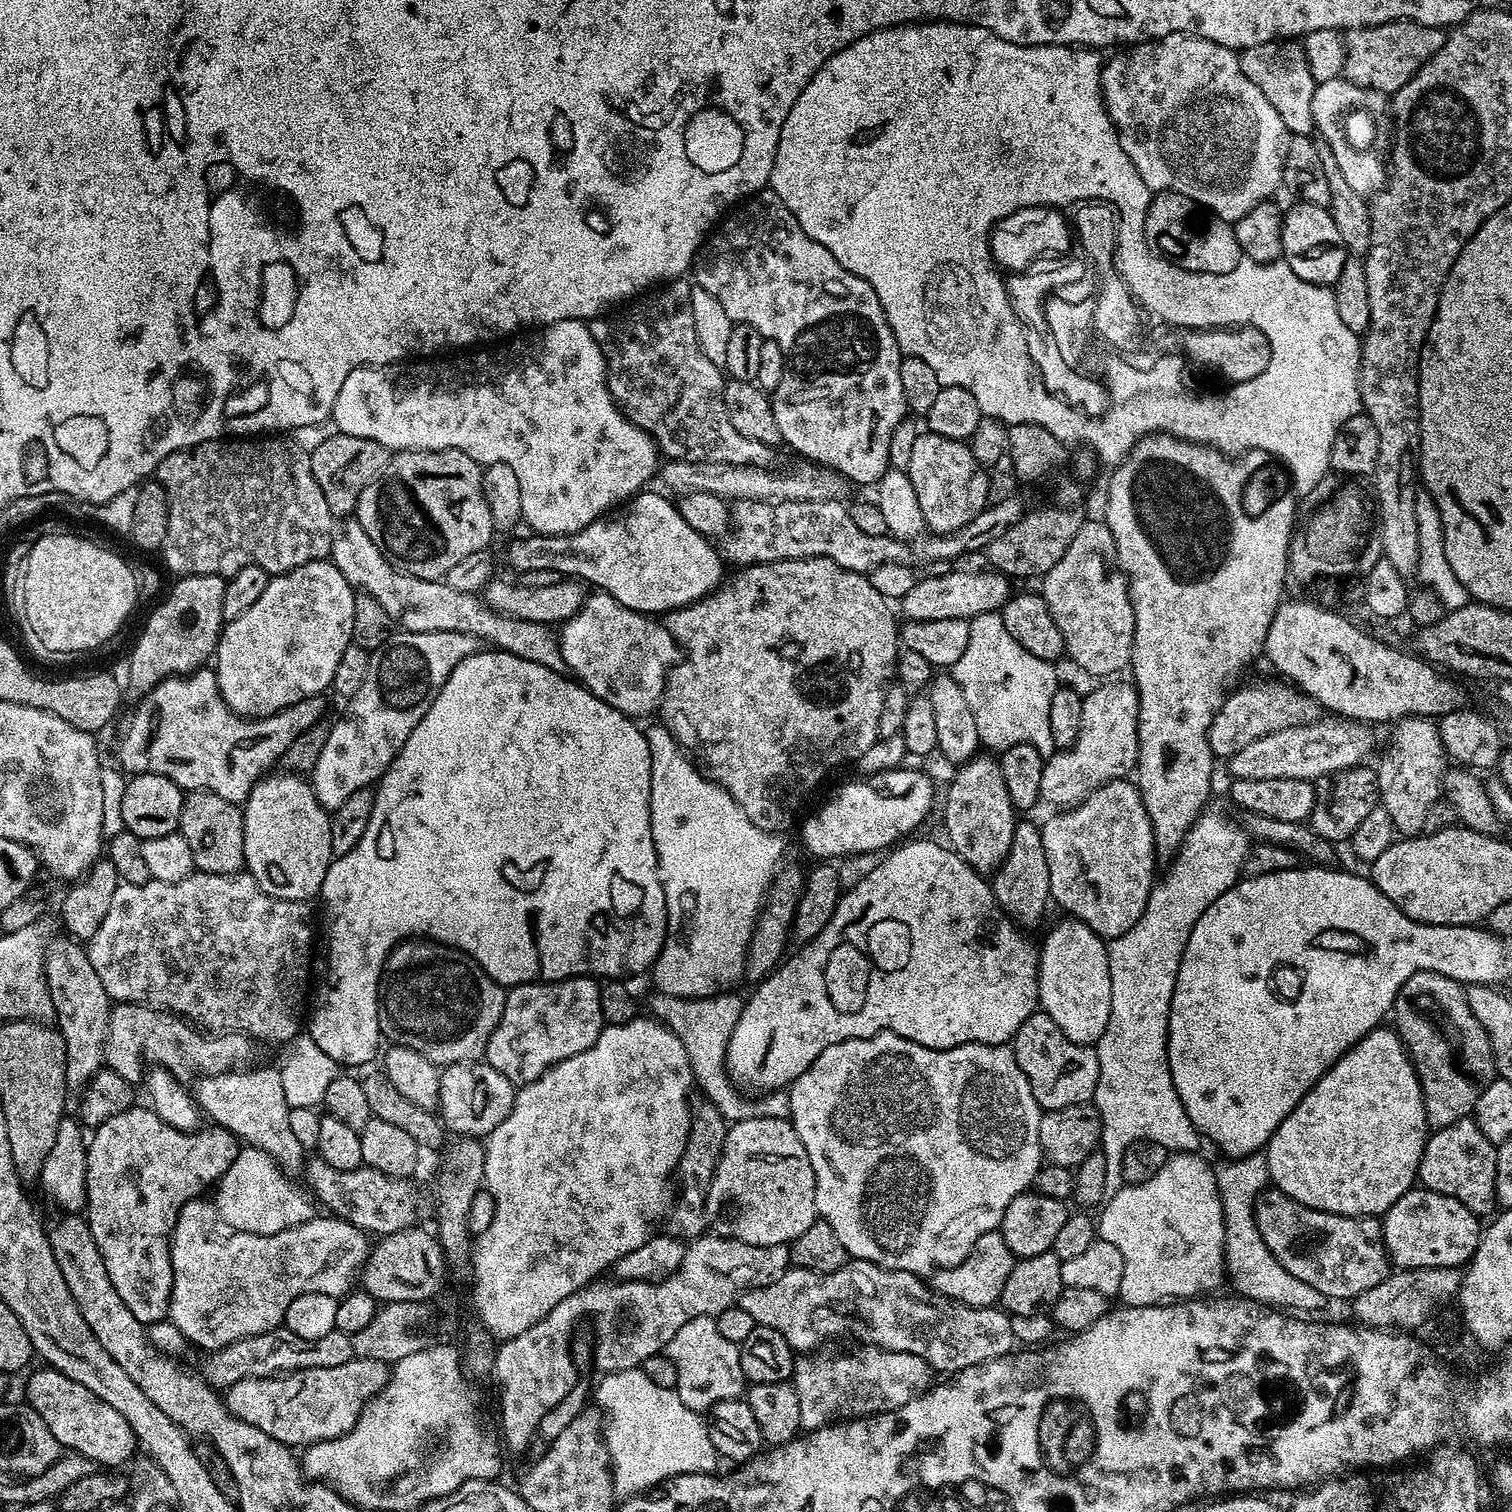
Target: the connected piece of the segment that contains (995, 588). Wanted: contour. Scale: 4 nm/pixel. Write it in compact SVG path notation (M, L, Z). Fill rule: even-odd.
M995 571L984 572L944 572L941 576L928 576L917 579L914 590L898 601L898 608L908 615L912 622L958 618L969 621L978 614L994 612L1004 605L1010 595L1009 577Z

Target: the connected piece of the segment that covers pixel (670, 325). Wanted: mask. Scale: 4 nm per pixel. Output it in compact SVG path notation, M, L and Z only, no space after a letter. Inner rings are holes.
M681 278L657 287L656 296L643 297L641 308L624 306L591 321L608 367L612 400L631 424L652 436L668 460L771 469L777 449L738 434L730 423L724 405L726 376L702 354L694 330L693 285L686 281Z

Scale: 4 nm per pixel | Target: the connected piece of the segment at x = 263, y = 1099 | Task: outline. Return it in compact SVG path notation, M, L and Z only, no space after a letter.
M256 1067L199 1077L195 1081L194 1099L201 1113L212 1119L209 1121L213 1125L233 1132L245 1145L270 1154L272 1161L285 1172L299 1173L306 1163L306 1149L298 1143L290 1126L290 1107L286 1102L280 1068Z

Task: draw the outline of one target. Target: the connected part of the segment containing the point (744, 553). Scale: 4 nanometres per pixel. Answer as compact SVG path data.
M736 500L730 508L730 531L723 537L722 543L725 561L735 566L825 556L846 570L871 574L886 562L907 564L913 559L908 549L911 547L905 541L858 530L840 500Z

